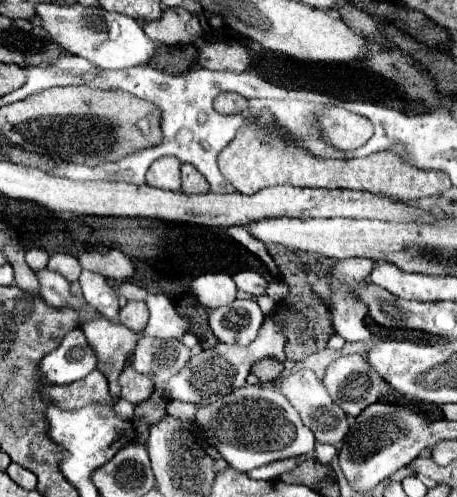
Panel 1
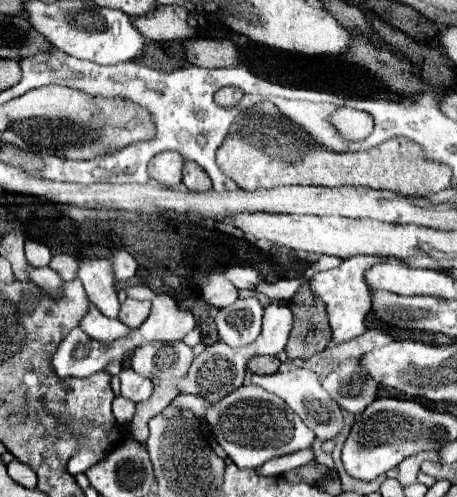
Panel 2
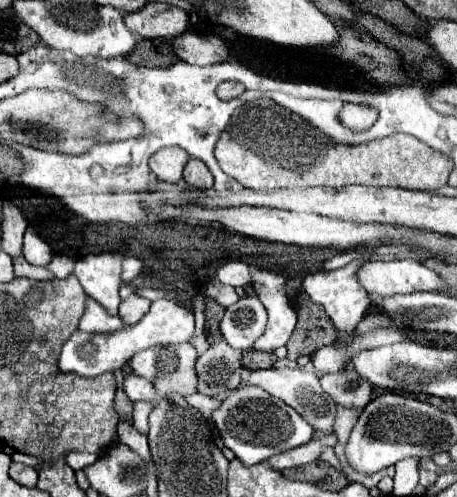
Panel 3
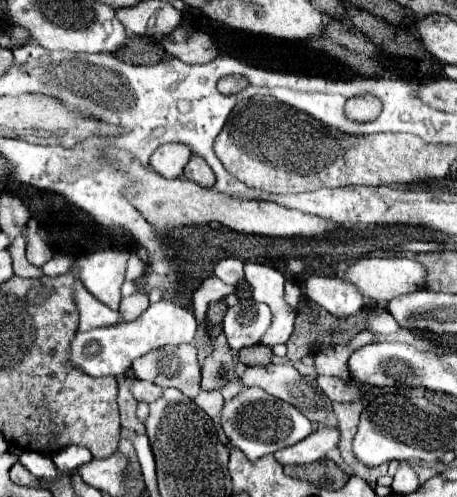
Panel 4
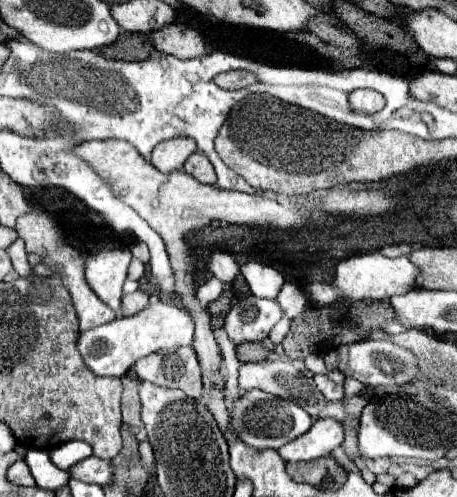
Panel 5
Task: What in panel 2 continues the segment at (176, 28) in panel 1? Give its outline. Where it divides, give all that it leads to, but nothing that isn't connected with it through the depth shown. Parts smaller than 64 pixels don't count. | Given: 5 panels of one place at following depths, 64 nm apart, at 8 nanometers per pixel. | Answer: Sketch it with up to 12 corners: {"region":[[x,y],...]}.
{"region":[[158,6],[132,18],[136,30],[154,42],[194,36],[188,10]]}

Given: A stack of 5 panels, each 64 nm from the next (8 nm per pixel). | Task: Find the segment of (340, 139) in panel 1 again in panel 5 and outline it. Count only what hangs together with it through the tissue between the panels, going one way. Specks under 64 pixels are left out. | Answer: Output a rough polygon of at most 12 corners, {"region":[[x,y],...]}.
{"region":[[354,90],[356,112],[374,114],[384,108],[384,96],[374,90]]}

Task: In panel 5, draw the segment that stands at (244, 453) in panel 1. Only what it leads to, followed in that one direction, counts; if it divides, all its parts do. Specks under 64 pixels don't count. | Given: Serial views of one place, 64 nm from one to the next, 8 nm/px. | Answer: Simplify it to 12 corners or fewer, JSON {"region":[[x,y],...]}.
{"region":[[250,390],[230,426],[256,450],[278,450],[308,432],[294,402]]}

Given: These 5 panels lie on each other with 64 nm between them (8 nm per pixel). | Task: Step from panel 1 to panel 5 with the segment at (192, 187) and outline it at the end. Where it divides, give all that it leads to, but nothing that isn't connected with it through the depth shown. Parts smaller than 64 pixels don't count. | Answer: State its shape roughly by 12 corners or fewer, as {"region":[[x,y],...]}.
{"region":[[202,152],[184,162],[184,170],[204,184],[216,184],[214,168]]}

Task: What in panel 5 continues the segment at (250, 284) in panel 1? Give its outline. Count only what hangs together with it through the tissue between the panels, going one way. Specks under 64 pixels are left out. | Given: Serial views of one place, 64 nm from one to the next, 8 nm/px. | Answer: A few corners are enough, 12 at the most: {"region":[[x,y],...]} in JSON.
{"region":[[212,252],[208,270],[222,282],[232,282],[240,272],[226,252]]}

